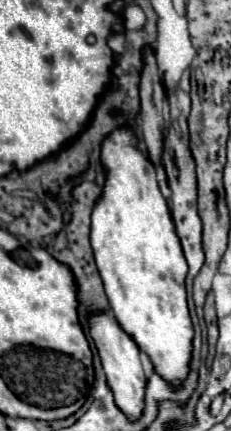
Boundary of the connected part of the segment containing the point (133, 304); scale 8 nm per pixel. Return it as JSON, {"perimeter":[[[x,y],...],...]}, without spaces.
{"perimeter":[[[121,127],[113,131],[101,147],[101,161],[107,169],[107,181],[103,187],[103,195],[97,201],[91,215],[91,245],[97,261],[97,269],[101,273],[105,293],[109,297],[111,311],[121,325],[121,329],[137,343],[137,347],[149,357],[153,371],[163,377],[173,387],[181,387],[181,383],[189,375],[189,361],[193,353],[193,323],[187,309],[185,297],[185,275],[187,263],[181,251],[181,243],[175,233],[175,225],[171,221],[171,213],[167,209],[165,197],[161,195],[157,173],[149,157],[139,147],[139,137],[129,127]]]}

